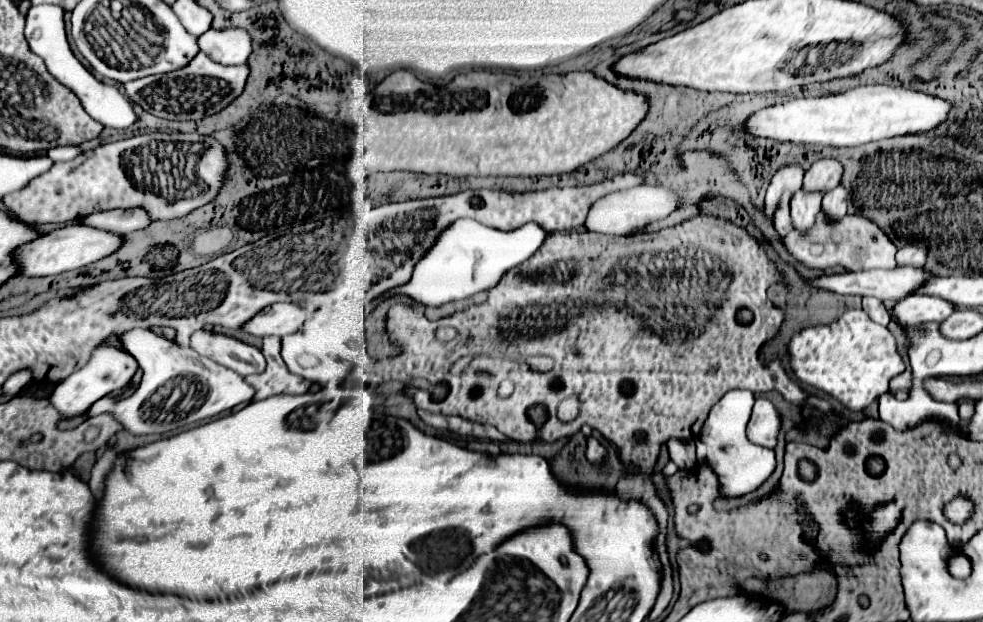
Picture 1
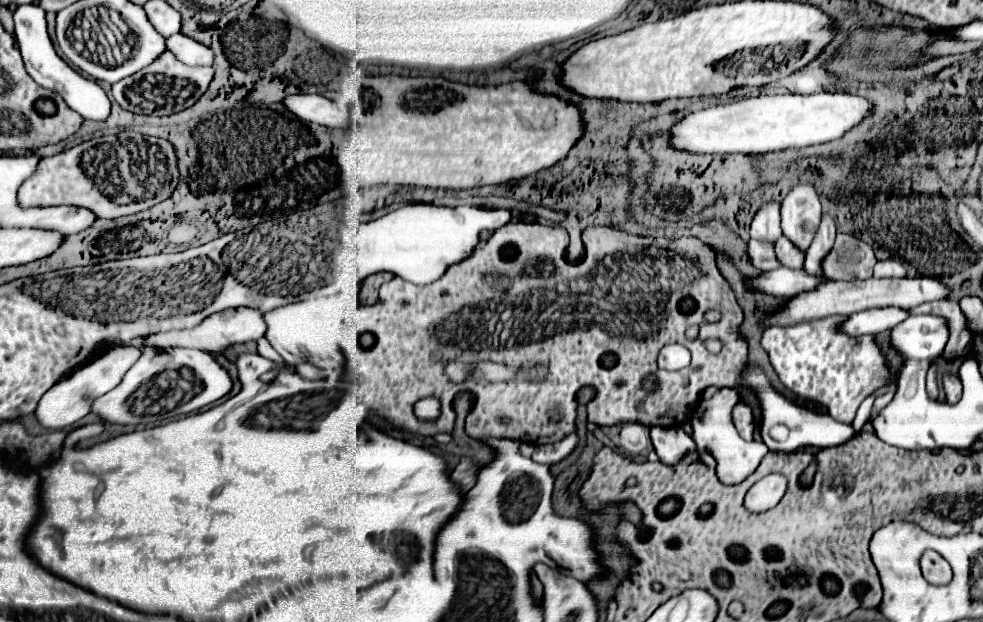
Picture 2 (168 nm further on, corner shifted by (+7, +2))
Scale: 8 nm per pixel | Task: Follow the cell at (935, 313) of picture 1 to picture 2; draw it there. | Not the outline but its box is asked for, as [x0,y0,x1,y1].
[844,307,910,337]

